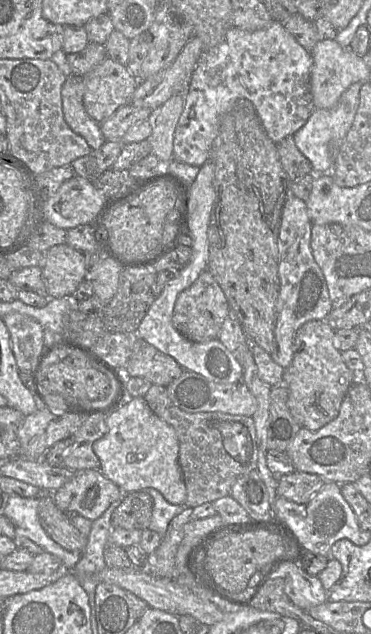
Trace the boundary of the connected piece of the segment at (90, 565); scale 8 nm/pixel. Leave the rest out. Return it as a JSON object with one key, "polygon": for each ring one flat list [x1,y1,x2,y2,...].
{"polygon":[[121,496,112,502,100,517,92,521,86,546,79,561,70,569,88,594,89,604,94,604,96,586,101,582,99,572,106,567,103,550,112,529,112,513,120,502]]}

